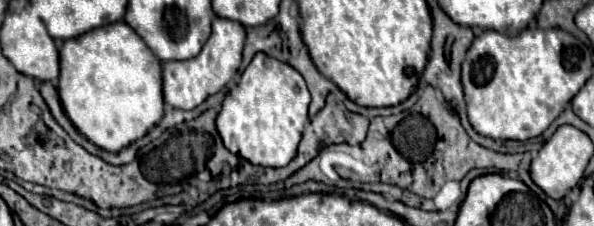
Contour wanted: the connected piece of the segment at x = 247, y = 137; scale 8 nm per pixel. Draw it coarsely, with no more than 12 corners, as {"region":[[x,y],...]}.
{"region":[[256,53],[216,127],[230,153],[284,167],[308,121],[306,81]]}

